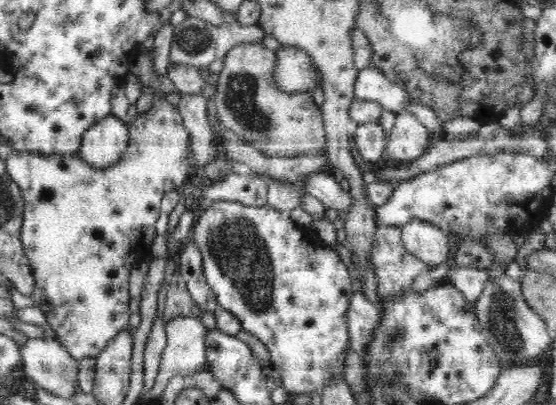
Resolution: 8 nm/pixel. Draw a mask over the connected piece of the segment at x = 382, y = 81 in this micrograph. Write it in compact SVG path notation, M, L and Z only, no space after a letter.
M378 68L359 71L354 84L356 99L379 103L385 110L399 113L412 105L412 98L399 83L392 83Z

